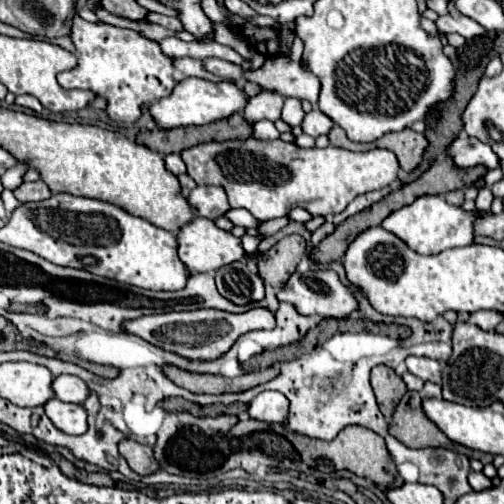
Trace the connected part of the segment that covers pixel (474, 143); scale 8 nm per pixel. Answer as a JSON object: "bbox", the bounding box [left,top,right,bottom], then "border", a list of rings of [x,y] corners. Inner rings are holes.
{"bbox":[448,136,498,168],"border":[[[458,136],[456,140],[450,142],[448,154],[452,156],[452,162],[456,168],[472,168],[472,166],[486,166],[486,168],[496,168],[498,166],[498,156],[492,152],[492,148],[478,138],[470,136]]]}

